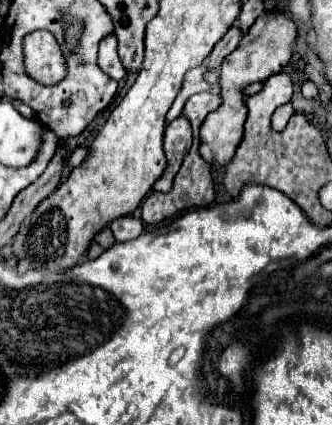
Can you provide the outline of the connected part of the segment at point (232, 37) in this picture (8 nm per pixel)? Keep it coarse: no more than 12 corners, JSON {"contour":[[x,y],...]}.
{"contour":[[237,23],[211,51],[207,67],[217,69],[243,37]]}

